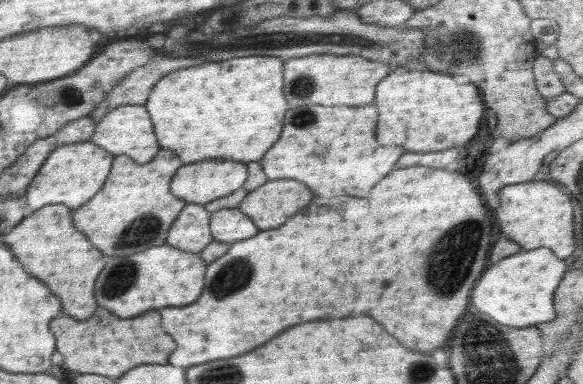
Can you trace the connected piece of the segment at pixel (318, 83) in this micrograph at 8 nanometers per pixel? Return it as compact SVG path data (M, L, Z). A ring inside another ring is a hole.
M312 54L304 57L292 57L292 59L283 61L283 67L284 85L282 86L284 86L284 91L286 91L286 101L288 101L290 109L294 109L294 107L310 107L310 105L318 105L318 103L322 107L364 107L364 105L374 101L376 85L391 72L388 64L382 63L382 61L369 60L356 54L348 54L346 56Z

